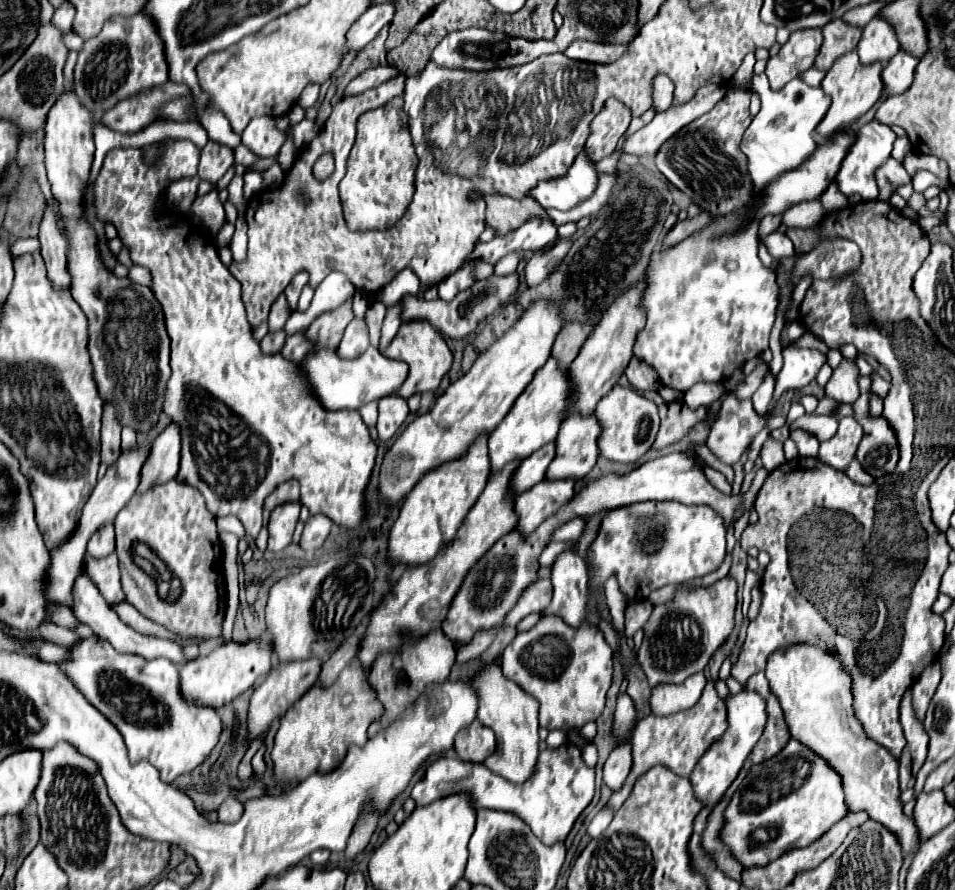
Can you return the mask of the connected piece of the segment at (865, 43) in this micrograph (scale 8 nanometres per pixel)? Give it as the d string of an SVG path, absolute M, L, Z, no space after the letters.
M876 16L864 26L862 40L858 42L858 56L862 64L888 62L900 50L894 26L884 18Z

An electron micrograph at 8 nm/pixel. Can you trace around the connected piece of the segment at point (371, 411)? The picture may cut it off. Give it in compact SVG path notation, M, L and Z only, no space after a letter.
M370 402L370 404L358 408L358 414L366 422L366 426L376 426L376 418L378 418L378 406L376 404L378 402Z

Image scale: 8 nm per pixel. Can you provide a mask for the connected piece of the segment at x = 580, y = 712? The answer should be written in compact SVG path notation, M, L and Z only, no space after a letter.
M546 614L534 628L518 632L516 638L506 646L500 666L504 666L504 676L516 682L524 692L532 694L540 702L540 726L546 730L576 730L586 722L596 720L606 704L606 692L612 684L612 648L606 644L602 632L596 626L590 630L570 630L562 618Z

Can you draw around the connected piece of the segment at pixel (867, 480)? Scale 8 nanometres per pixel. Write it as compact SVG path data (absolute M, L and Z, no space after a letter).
M856 460L854 464L850 464L850 466L848 466L846 476L848 476L848 478L852 478L854 482L858 482L858 484L872 484L872 482L874 482L874 478L872 478L872 476L868 476L868 474L862 470L862 466L858 466L858 460Z

